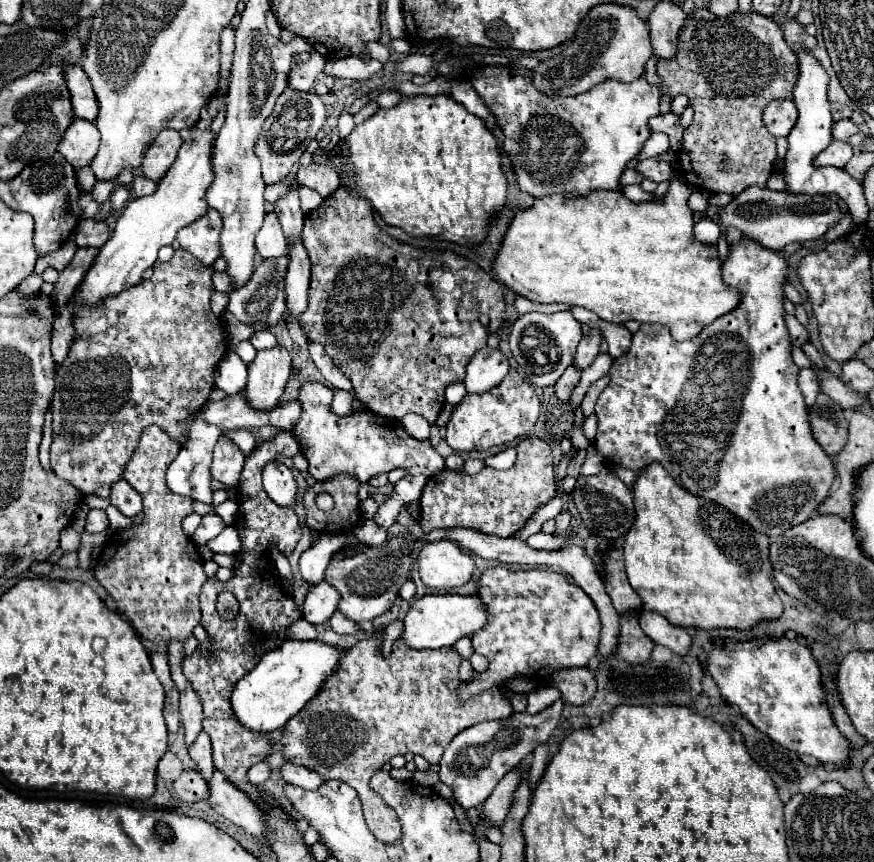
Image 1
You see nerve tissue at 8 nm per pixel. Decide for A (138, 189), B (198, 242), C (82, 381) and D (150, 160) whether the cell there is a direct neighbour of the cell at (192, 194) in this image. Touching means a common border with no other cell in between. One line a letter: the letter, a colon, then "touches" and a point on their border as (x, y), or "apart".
A: touches (146, 195)
B: touches (190, 223)
C: touches (106, 296)
D: touches (172, 162)

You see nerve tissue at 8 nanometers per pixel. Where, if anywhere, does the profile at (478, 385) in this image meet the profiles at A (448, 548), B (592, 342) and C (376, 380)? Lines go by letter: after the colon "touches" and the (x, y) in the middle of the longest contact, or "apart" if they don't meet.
A: apart
B: apart
C: touches (470, 360)

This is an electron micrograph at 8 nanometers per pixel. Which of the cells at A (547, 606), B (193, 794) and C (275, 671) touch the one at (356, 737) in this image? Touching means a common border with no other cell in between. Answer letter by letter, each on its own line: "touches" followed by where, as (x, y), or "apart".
A: touches (475, 695)
B: apart
C: touches (320, 688)

